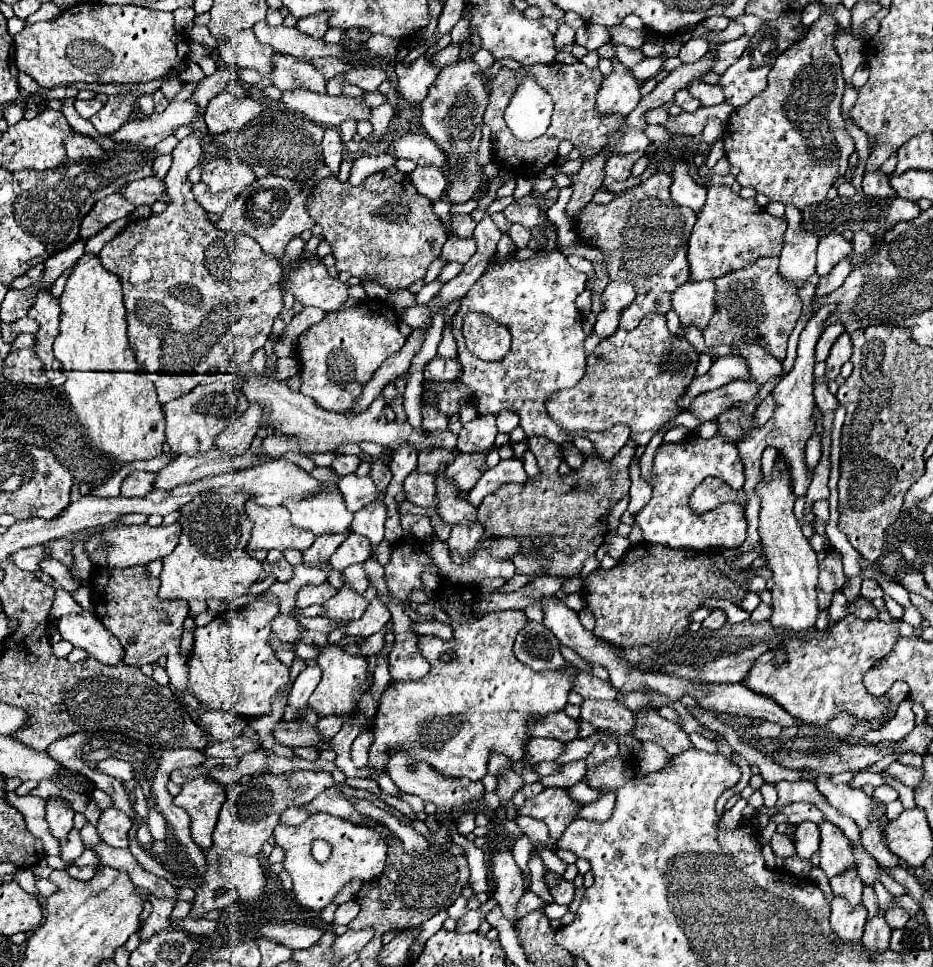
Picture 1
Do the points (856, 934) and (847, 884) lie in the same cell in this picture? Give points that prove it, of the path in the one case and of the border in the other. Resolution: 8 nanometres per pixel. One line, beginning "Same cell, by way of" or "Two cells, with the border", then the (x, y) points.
Two cells, with the border (835, 896), (839, 895), (843, 898), (846, 898), (847, 902), (851, 903), (851, 906), (858, 906), (860, 903), (863, 903)

